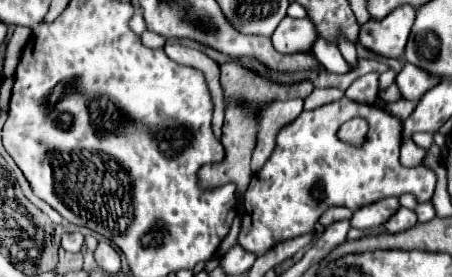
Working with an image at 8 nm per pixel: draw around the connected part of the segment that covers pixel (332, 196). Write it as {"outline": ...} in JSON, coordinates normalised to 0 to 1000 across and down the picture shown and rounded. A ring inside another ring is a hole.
{"outline":[[[754,350],[692,401],[670,401],[648,444],[622,466],[608,545],[551,661],[542,776],[555,798],[533,819],[529,884],[577,928],[626,870],[692,841],[715,762],[737,740],[785,762],[825,726],[892,697],[914,697],[927,733],[940,733],[962,682],[962,617],[949,603],[892,603],[883,588],[883,531],[887,437],[843,386]],[[781,422],[803,422],[816,444],[803,523],[772,523],[746,495],[746,466]]]}

